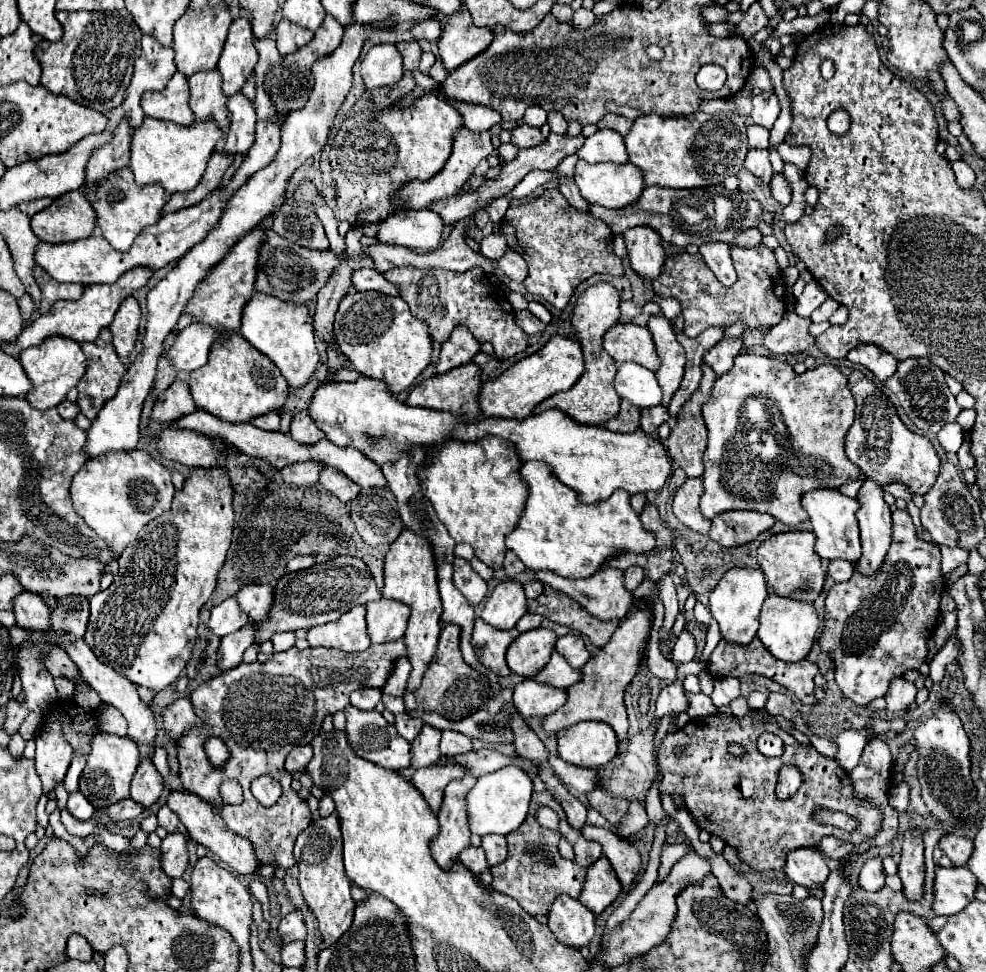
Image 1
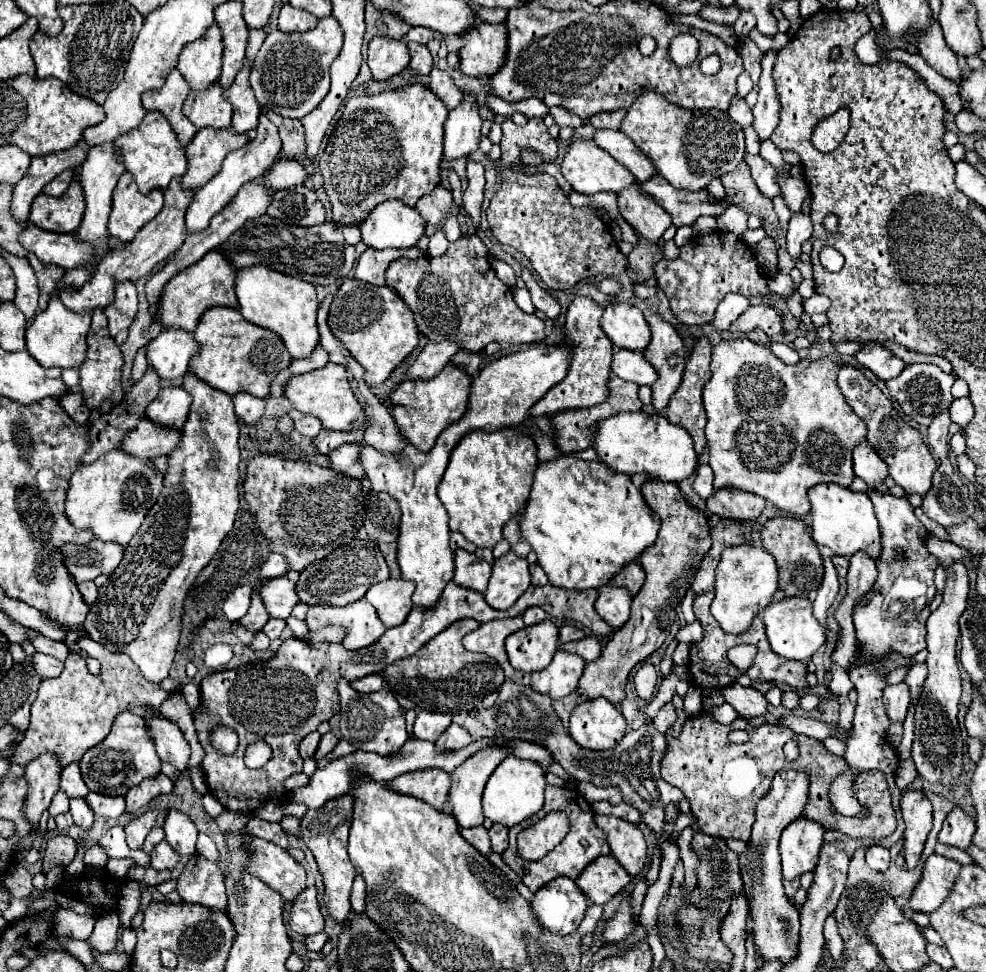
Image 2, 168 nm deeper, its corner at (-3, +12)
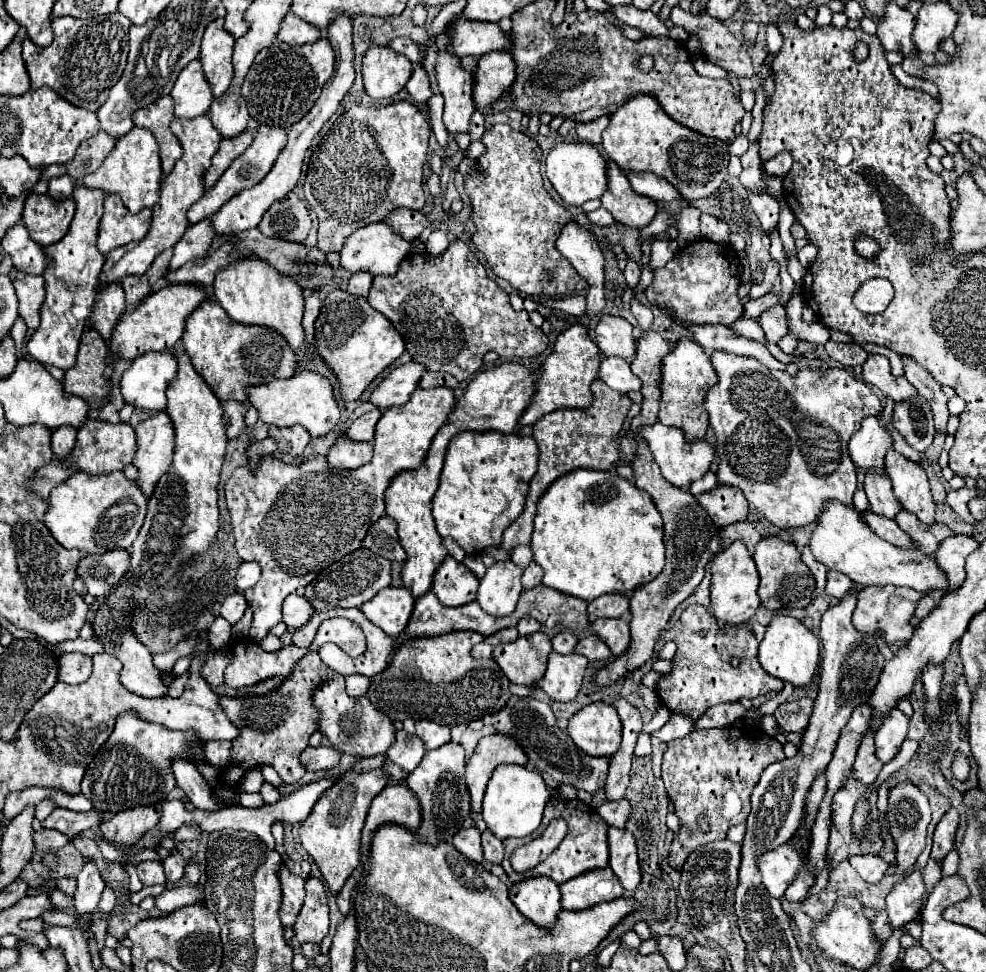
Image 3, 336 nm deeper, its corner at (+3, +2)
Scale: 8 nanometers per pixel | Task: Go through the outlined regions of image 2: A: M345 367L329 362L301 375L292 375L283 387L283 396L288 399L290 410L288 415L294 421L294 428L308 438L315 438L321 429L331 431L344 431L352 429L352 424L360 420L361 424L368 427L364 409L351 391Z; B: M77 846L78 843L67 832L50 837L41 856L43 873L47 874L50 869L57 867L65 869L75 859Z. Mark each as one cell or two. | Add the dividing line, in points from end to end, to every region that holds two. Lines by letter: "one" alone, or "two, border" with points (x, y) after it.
A: two, border (290, 408), (293, 407), (306, 414), (312, 414), (319, 421), (322, 428)
B: one

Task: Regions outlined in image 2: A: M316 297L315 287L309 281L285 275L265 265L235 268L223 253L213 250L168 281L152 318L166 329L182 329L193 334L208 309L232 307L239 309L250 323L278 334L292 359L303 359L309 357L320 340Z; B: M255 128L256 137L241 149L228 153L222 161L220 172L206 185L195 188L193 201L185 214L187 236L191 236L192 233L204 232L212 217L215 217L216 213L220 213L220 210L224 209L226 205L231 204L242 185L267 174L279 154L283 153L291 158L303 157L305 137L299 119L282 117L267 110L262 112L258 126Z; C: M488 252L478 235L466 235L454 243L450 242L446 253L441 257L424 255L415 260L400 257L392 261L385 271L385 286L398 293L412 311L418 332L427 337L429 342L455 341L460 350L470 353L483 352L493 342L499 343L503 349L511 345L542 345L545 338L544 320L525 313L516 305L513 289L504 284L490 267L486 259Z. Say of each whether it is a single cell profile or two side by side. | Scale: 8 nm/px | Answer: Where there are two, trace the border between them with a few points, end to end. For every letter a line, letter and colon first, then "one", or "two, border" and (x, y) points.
A: two, border (236, 268), (234, 292), (239, 308)
B: two, border (263, 113), (278, 129), (278, 136), (282, 145), (280, 150), (282, 152)
C: one

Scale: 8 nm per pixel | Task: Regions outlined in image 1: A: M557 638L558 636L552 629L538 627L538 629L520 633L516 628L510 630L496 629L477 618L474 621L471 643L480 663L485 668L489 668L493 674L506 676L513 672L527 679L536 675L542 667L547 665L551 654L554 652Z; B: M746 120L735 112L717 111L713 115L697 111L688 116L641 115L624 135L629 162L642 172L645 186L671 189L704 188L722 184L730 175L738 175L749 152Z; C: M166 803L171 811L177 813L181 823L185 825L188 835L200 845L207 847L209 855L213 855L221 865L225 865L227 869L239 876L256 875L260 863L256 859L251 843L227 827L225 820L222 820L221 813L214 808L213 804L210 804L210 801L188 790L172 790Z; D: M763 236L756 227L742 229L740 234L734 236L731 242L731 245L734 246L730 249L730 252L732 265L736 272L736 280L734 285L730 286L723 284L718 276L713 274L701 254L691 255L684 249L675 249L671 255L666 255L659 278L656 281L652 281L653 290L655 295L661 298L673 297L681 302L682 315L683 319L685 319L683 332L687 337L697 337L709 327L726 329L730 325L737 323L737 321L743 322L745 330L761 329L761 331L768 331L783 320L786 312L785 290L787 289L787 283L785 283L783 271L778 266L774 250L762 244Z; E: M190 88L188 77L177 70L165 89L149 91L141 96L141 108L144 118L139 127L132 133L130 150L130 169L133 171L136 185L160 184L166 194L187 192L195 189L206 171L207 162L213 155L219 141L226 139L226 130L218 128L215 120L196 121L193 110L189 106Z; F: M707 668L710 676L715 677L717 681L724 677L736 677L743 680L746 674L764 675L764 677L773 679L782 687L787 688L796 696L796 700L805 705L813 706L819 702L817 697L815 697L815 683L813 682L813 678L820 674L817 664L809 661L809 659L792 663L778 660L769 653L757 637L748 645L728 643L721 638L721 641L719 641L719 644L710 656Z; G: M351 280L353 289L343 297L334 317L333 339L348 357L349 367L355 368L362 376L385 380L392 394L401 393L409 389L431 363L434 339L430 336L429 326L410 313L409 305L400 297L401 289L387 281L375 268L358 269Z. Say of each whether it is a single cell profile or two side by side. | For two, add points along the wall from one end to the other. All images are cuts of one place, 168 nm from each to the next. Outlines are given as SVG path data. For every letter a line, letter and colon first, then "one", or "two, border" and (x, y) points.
A: two, border (520, 634), (508, 645), (505, 652), (506, 665), (511, 671)
B: one
C: one
D: two, border (761, 244), (751, 248), (739, 245), (734, 246)
E: two, border (144, 116), (171, 120), (184, 125), (195, 121)
F: one
G: two, border (352, 289), (360, 291), (376, 290), (385, 294), (399, 296)

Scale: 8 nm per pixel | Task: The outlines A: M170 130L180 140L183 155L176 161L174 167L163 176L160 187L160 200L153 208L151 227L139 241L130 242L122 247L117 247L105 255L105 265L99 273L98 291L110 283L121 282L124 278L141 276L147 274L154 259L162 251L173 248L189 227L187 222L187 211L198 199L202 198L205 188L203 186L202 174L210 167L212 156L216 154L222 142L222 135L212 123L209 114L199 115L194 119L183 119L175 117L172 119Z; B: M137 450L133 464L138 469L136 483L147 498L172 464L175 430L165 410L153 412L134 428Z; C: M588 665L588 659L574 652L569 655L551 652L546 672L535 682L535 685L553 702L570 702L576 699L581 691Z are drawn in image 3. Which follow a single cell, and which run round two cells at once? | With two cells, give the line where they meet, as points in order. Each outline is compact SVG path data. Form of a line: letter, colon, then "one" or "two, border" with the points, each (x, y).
A: one
B: one
C: one

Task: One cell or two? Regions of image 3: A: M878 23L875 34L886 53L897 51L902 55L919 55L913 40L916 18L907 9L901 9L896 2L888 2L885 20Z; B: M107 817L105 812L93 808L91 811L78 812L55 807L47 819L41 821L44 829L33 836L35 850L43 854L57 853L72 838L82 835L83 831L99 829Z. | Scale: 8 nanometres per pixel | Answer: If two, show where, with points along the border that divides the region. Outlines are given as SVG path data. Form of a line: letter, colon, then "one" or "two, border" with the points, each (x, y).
A: one
B: two, border (44, 828), (57, 829), (70, 839)

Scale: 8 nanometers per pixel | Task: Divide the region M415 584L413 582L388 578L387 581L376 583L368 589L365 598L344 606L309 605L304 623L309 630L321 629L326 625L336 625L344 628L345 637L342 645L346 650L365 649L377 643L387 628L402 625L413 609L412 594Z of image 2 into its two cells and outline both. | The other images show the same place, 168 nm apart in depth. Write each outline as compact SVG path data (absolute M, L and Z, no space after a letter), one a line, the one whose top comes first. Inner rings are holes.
M388 578L387 581L376 583L368 589L366 601L373 605L378 617L387 628L402 625L413 609L413 582Z
M366 598L344 606L309 605L307 612L306 619L303 621L309 630L321 629L326 625L336 625L344 628L346 634L342 639L342 645L346 650L365 649L369 645L374 645L387 630L387 627L378 617L376 609L366 601Z

